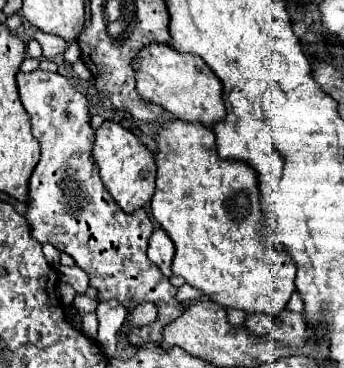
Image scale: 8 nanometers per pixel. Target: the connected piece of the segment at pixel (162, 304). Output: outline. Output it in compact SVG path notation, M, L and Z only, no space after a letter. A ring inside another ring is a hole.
M18 71L16 81L20 101L30 115L32 135L42 149L42 157L28 181L26 221L32 237L42 245L50 243L68 253L90 275L90 287L98 289L100 301L116 299L128 311L142 301L152 301L160 311L158 321L142 329L132 329L130 343L134 347L140 347L144 341L160 343L162 327L182 313L182 303L174 299L176 287L146 257L148 239L154 231L146 209L140 207L134 213L124 213L102 185L90 157L94 129L90 127L86 97L64 75L52 71Z

